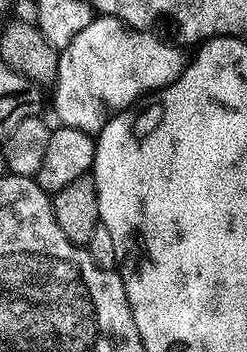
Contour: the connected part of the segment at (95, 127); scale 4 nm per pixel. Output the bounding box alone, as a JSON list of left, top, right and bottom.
[51,17,187,135]

